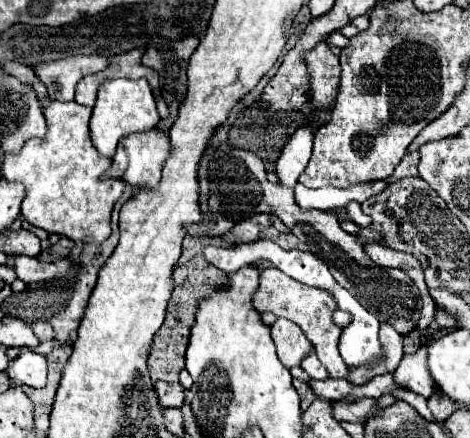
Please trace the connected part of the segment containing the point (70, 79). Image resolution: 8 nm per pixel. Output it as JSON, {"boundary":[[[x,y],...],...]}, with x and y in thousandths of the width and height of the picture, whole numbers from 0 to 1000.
{"boundary":[[[160,126],[130,139],[79,144],[70,162],[87,180],[87,189],[100,199],[104,226],[151,231],[151,217],[160,212],[160,194],[168,189],[168,180],[194,167],[211,167],[223,153],[228,153],[228,130]]]}

